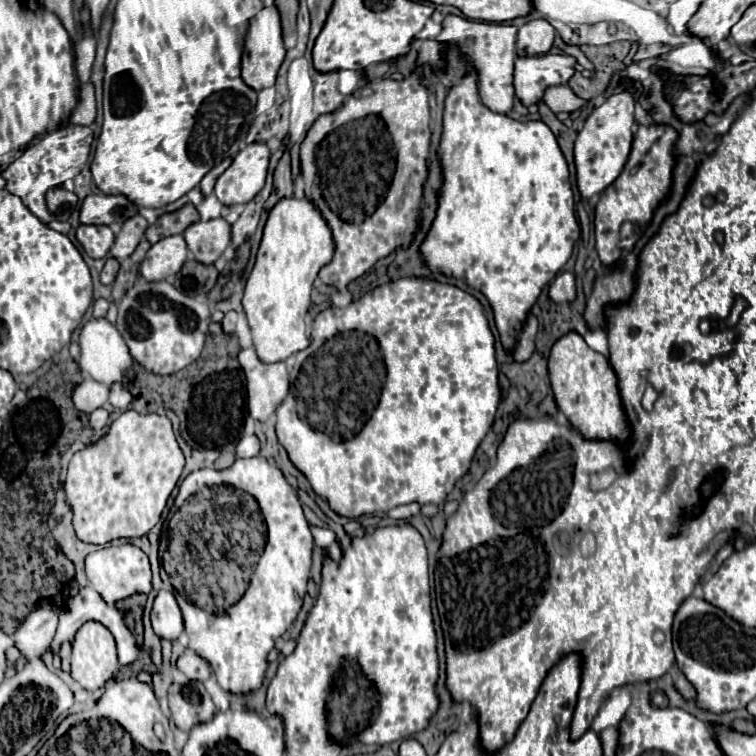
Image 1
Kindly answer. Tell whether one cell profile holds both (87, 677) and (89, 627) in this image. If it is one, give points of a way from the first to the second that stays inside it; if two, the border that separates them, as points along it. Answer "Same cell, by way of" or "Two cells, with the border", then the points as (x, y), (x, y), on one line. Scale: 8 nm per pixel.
Same cell, by way of (90, 652)

